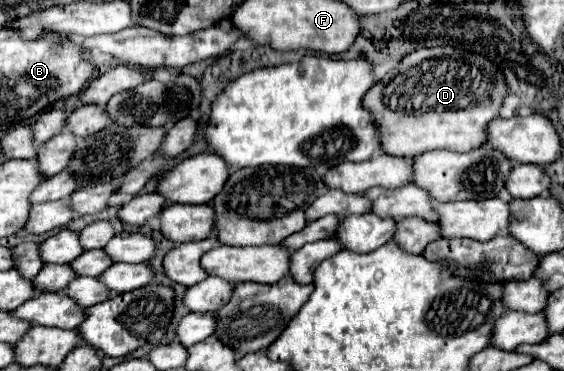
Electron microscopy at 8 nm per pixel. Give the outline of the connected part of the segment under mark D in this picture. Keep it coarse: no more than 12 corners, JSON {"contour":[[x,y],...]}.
{"contour":[[420,48],[368,92],[384,152],[470,152],[508,92],[464,48]]}

